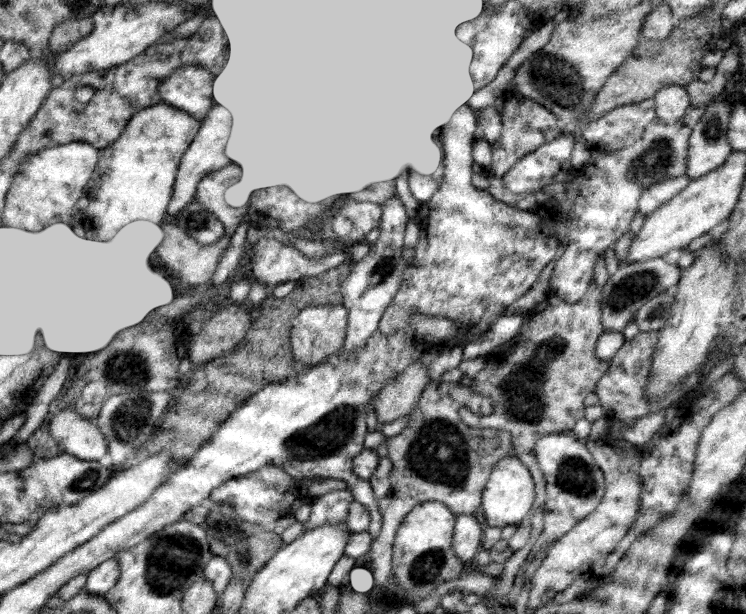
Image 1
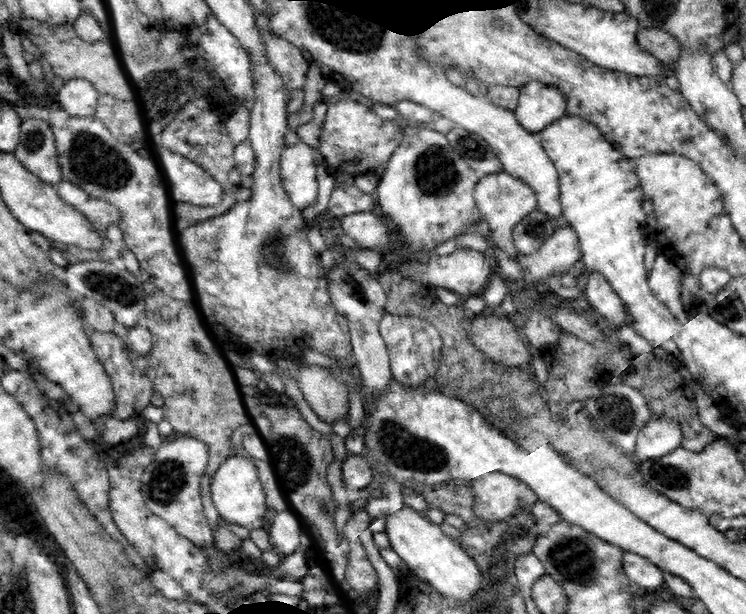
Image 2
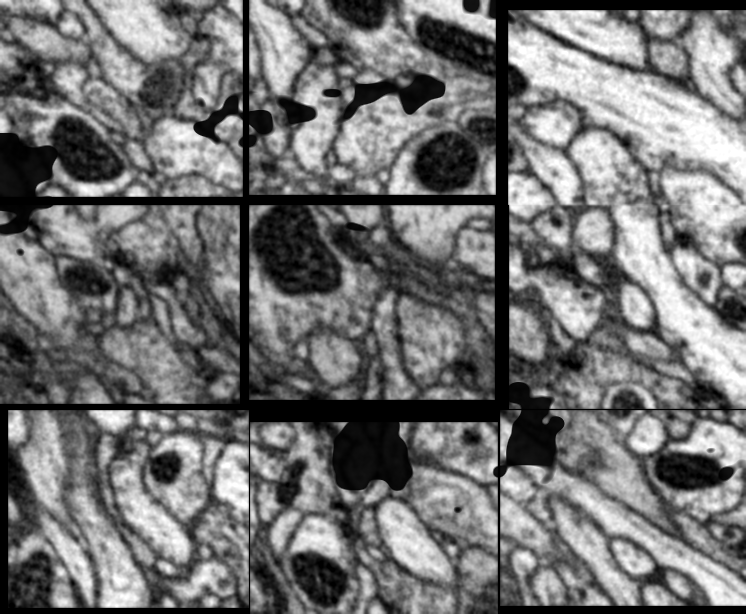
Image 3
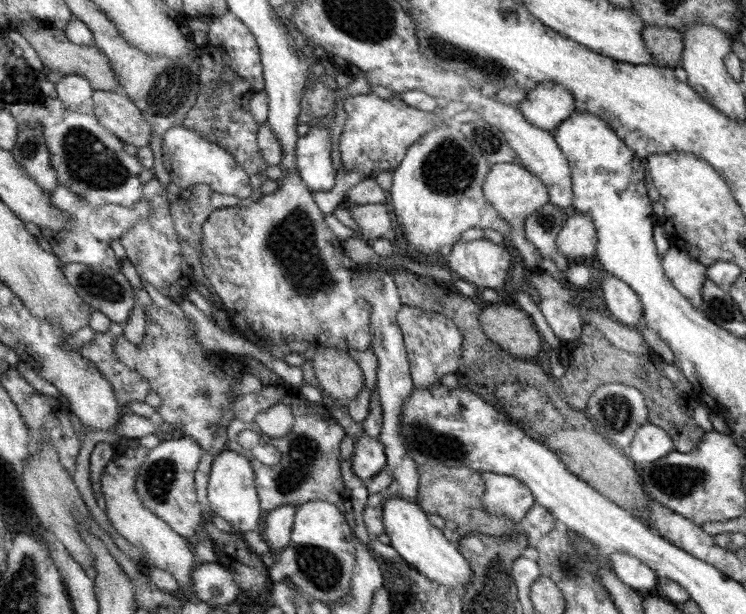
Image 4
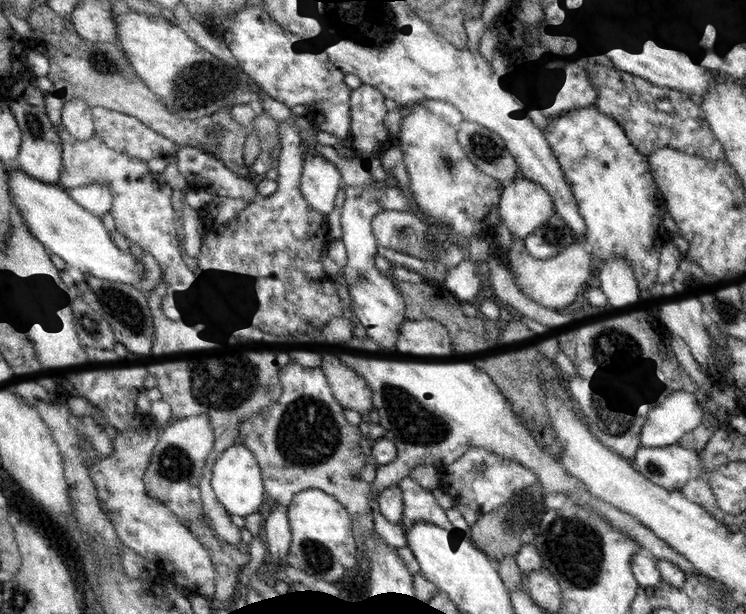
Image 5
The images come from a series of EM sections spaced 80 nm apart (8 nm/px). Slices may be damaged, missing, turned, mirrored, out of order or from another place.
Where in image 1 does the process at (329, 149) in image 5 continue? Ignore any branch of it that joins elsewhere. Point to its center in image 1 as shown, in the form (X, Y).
(376, 189)

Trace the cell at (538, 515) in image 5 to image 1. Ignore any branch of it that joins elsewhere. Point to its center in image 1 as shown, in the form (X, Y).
(245, 546)

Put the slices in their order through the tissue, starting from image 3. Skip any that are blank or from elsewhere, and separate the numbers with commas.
3, 4, 2, 1, 5

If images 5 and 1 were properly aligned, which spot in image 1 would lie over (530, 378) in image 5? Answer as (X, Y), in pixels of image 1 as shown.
(213, 393)

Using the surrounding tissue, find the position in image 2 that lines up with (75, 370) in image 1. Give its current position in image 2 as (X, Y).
(673, 366)

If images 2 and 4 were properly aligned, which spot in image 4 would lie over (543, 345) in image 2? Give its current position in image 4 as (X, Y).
(559, 336)

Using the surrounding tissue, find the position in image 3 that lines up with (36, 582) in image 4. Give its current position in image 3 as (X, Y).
(44, 576)

